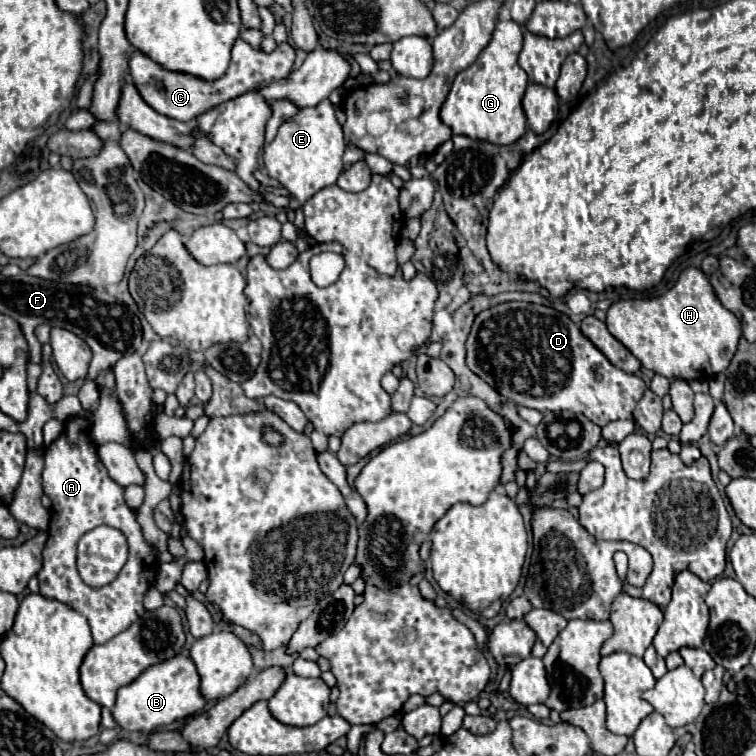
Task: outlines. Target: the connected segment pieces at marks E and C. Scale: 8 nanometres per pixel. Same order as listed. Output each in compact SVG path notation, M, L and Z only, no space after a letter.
M330 100L318 106L300 108L292 118L284 120L276 138L264 146L263 163L268 176L276 178L300 204L312 198L318 190L336 184L340 176L340 160L346 148L342 126L336 120L336 110Z
M238 38L232 48L232 62L230 62L228 72L214 82L206 82L206 80L194 78L190 74L162 70L146 54L134 50L130 56L130 80L136 86L136 90L140 92L140 96L144 98L144 102L150 104L156 112L160 112L168 118L180 120L180 122L192 122L200 114L204 114L206 110L210 110L222 102L228 102L250 90L258 90L270 82L286 78L292 70L294 56L296 56L296 50L290 44L282 44L272 54L266 54L266 52L254 50L244 40Z

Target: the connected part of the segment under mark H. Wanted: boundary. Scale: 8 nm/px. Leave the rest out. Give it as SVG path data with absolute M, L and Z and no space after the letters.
M692 266L682 270L676 284L662 296L614 302L606 310L606 326L644 368L666 378L680 376L684 380L712 378L724 372L742 336L738 318L714 298L708 276Z

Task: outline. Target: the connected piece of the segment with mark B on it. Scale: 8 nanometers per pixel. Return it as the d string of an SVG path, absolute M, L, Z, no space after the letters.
M176 654L164 662L146 668L128 686L122 686L118 690L112 716L116 724L124 730L152 732L160 726L168 726L190 714L198 714L204 710L204 706L206 698L200 694L200 676L196 672L194 662L182 654Z

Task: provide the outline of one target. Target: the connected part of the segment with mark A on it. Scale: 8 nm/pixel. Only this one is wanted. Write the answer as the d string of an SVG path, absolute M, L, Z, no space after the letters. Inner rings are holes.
M72 416L64 422L62 434L46 448L46 466L42 476L44 494L52 500L52 518L48 528L48 540L42 550L44 566L38 572L40 594L74 606L74 610L88 618L94 644L104 644L144 614L142 600L146 590L156 582L158 556L154 548L146 542L142 528L136 520L136 512L124 500L124 486L114 482L100 462L96 444L92 440L92 422L88 418ZM103 524L124 532L124 536L128 538L130 556L114 582L102 588L92 588L82 582L76 570L76 544L82 534Z

